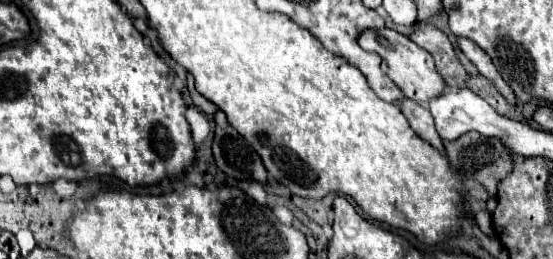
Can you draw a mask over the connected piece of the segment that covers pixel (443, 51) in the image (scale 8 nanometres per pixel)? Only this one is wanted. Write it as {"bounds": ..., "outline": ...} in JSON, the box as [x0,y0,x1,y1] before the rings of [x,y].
{"bounds":[410,23,468,89],"outline":[[[422,23],[416,29],[418,31],[414,31],[414,35],[410,35],[410,39],[414,43],[418,43],[420,47],[424,47],[434,57],[436,69],[444,77],[446,85],[450,89],[464,87],[464,83],[468,79],[468,73],[462,67],[462,63],[458,61],[448,37],[442,31],[438,31],[436,27],[432,27],[430,23]]]}

